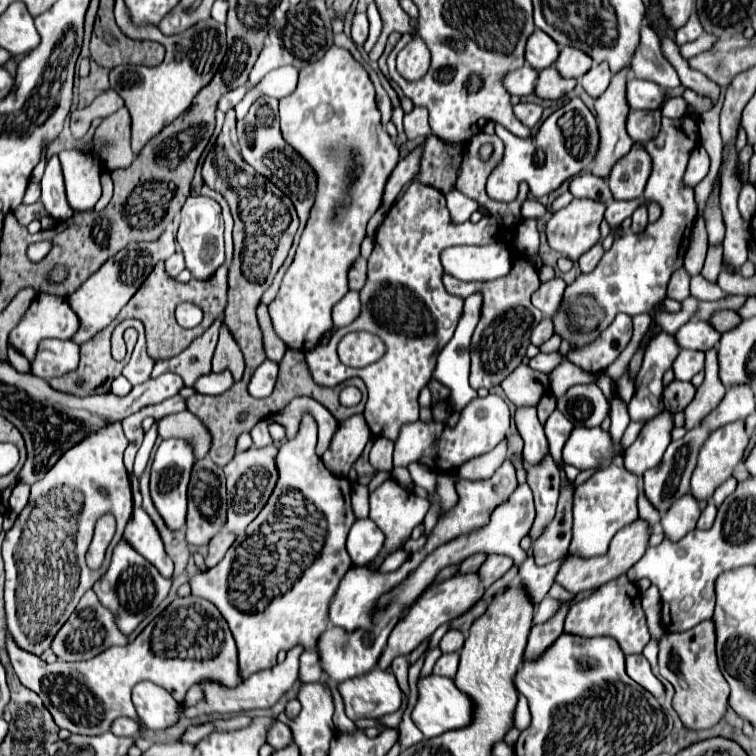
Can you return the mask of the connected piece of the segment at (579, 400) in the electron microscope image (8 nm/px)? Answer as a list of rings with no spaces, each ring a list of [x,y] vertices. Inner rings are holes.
[[[572,385],[562,397],[556,399],[556,409],[564,413],[574,427],[600,427],[608,413],[608,401],[598,385]]]

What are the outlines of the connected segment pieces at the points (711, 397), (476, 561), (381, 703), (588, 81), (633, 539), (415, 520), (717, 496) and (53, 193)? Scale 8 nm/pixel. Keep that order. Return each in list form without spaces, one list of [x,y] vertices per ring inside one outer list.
[[[708,349],[706,351],[706,367],[704,367],[704,383],[696,389],[694,399],[690,401],[690,405],[686,407],[686,429],[692,429],[694,425],[698,425],[714,407],[718,407],[718,403],[722,401],[726,387],[722,385],[720,377],[718,377],[718,351]]]
[[[474,555],[474,557],[468,557],[466,561],[462,561],[460,563],[460,569],[458,569],[458,573],[460,575],[466,575],[466,573],[476,573],[478,571],[478,567],[482,565],[482,561],[486,559],[486,555]]]
[[[372,669],[360,677],[346,679],[342,683],[338,683],[338,691],[344,699],[346,715],[352,721],[356,719],[356,713],[350,705],[352,697],[362,697],[364,701],[376,703],[377,707],[367,716],[368,718],[379,718],[386,713],[394,713],[402,703],[402,691],[398,687],[396,677],[382,669]]]
[[[592,65],[592,69],[580,79],[580,85],[584,87],[584,91],[590,95],[590,97],[600,97],[604,93],[604,89],[608,87],[610,83],[610,69],[606,69],[606,65]]]
[[[636,519],[634,523],[626,525],[622,531],[618,531],[614,535],[614,541],[610,543],[610,549],[604,557],[588,557],[582,559],[578,555],[568,555],[558,573],[556,573],[556,583],[560,583],[566,591],[570,593],[580,593],[580,591],[588,591],[588,589],[596,589],[598,585],[604,585],[606,581],[618,577],[618,573],[626,573],[648,549],[648,539],[650,539],[650,527],[644,519]]]
[[[386,479],[372,495],[370,495],[370,519],[380,527],[380,531],[384,533],[386,541],[382,551],[378,553],[378,559],[386,559],[390,553],[394,553],[396,549],[400,549],[408,539],[412,529],[424,521],[426,511],[430,509],[430,501],[414,495],[412,491],[400,487],[394,479]]]
[[[730,477],[730,479],[726,479],[726,483],[722,483],[718,489],[716,489],[716,493],[712,495],[712,501],[714,501],[714,505],[718,507],[718,505],[722,505],[722,501],[732,493],[732,489],[736,487],[736,479],[734,477]]]
[[[52,155],[48,159],[40,187],[42,187],[40,199],[66,199],[64,181],[62,181],[62,167],[60,167],[60,161],[56,155]]]

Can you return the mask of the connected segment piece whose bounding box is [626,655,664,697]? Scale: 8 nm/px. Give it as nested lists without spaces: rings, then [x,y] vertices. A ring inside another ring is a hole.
[[[628,655],[626,657],[626,673],[638,685],[642,685],[646,691],[650,691],[654,697],[662,697],[664,695],[664,685],[652,673],[650,663],[646,661],[646,657],[642,657],[642,655]]]

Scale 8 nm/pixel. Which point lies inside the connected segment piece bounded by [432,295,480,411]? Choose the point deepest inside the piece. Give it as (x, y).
(452, 369)

